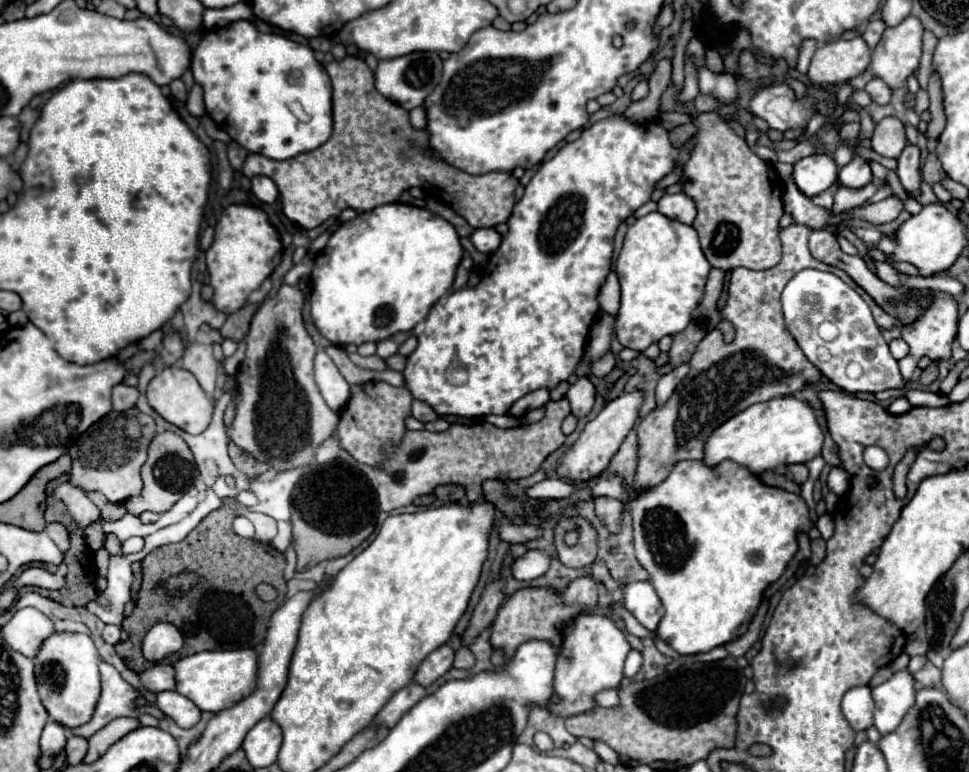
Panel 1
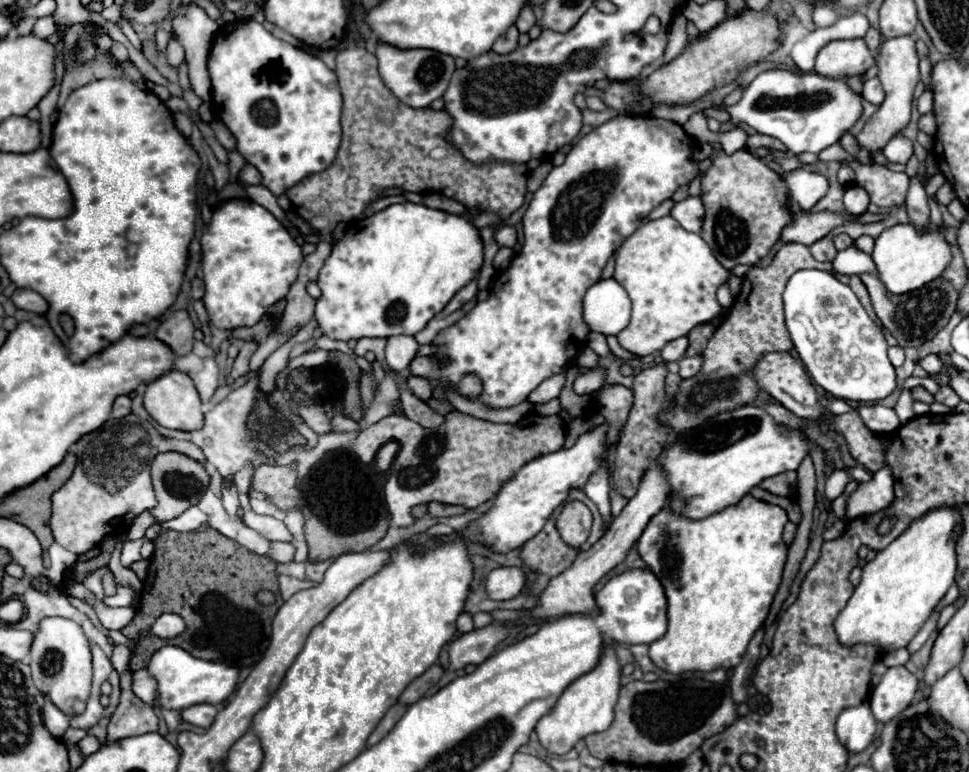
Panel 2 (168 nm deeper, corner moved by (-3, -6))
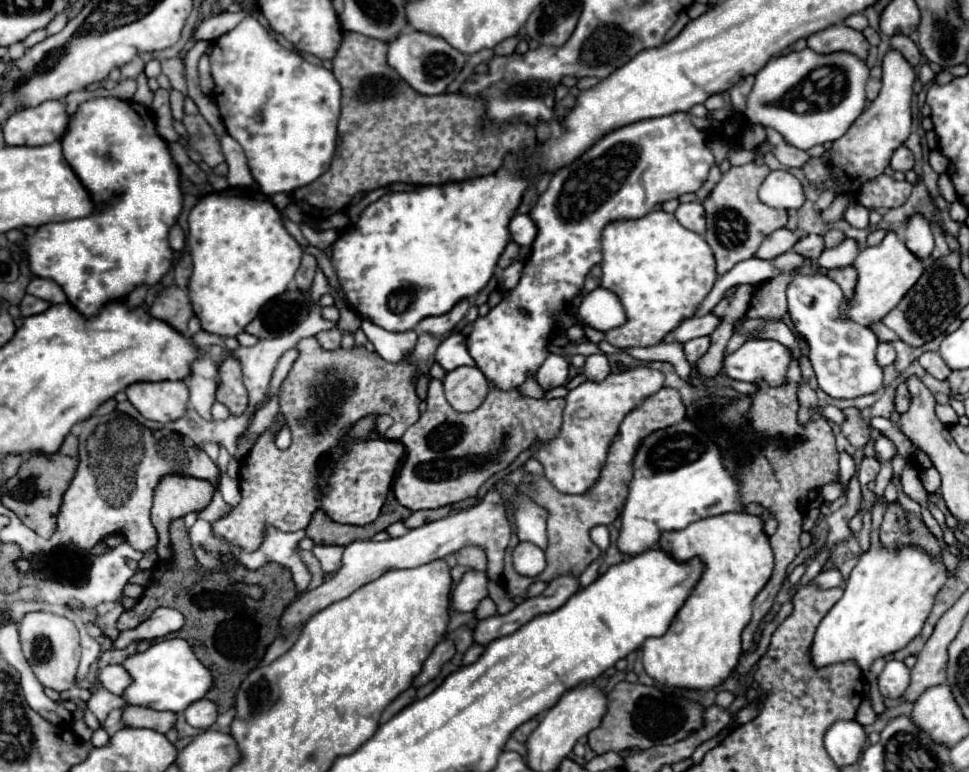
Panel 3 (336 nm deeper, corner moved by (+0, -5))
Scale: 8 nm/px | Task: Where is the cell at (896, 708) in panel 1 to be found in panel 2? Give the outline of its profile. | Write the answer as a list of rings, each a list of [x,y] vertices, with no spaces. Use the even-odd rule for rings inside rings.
[[[905,666],[887,668],[869,700],[877,722],[887,724],[893,716],[899,716],[913,702],[917,686],[917,678]]]

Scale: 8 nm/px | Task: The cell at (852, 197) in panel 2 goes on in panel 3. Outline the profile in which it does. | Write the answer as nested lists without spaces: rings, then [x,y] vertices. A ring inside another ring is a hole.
[[[854,203],[854,205],[850,205],[850,207],[846,209],[844,219],[846,219],[852,227],[856,227],[856,229],[866,229],[866,227],[868,227],[868,213],[870,213],[870,211],[868,211],[866,207]]]

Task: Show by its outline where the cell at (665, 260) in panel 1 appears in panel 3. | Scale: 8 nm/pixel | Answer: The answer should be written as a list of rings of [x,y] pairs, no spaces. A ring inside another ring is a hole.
[[[654,209],[640,219],[618,219],[608,223],[602,231],[602,253],[604,259],[600,263],[600,287],[618,295],[626,313],[626,323],[622,327],[614,327],[614,331],[604,331],[604,337],[610,345],[620,349],[660,343],[672,329],[676,329],[684,319],[696,313],[698,305],[710,293],[716,279],[714,255],[704,237],[682,227],[672,213],[666,213],[662,209]]]

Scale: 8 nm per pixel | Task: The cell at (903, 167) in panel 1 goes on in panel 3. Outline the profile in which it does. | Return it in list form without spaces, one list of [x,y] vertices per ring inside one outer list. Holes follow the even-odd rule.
[[[914,213],[904,229],[904,243],[910,249],[910,253],[922,261],[930,259],[930,253],[934,249],[934,239],[932,239],[932,231],[928,221],[924,219],[924,215]]]

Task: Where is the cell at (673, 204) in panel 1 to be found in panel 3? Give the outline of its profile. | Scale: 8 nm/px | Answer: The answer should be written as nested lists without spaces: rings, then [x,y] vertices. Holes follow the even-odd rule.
[[[682,203],[674,215],[686,229],[690,229],[698,235],[702,235],[706,231],[706,217],[704,217],[702,203]]]

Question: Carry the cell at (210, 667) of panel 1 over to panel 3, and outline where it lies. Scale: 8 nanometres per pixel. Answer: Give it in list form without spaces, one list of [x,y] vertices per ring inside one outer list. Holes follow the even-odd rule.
[[[166,639],[158,641],[142,653],[128,655],[122,661],[122,667],[128,671],[132,683],[122,693],[122,699],[128,705],[150,707],[156,711],[184,711],[190,703],[202,699],[212,687],[210,671],[196,659],[194,651],[184,639]]]

